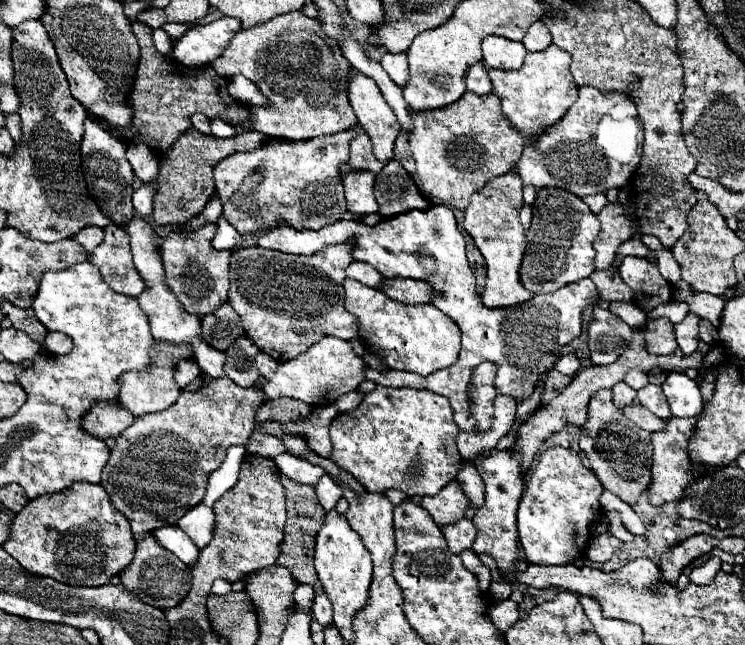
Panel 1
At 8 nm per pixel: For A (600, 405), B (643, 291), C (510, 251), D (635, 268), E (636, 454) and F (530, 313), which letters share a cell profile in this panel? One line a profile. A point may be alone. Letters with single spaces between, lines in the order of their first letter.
A E
B D
C
F

